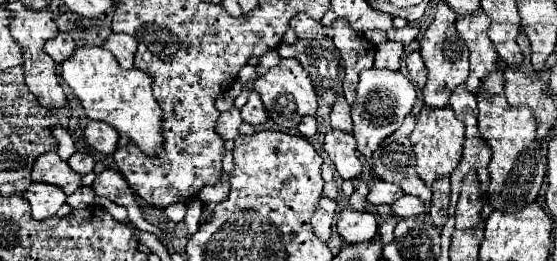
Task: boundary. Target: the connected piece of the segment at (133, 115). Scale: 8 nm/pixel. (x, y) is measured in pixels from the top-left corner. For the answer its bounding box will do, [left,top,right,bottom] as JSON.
[61,46,163,156]

